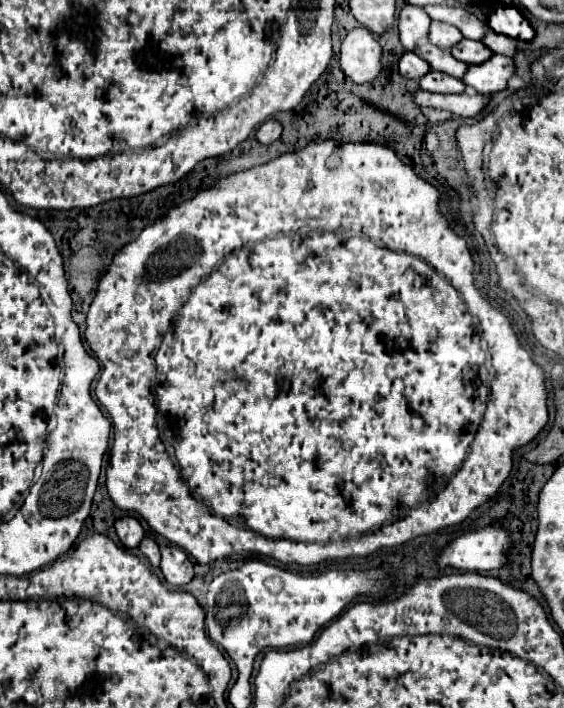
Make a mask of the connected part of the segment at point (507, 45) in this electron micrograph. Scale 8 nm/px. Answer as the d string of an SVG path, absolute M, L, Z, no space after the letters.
M491 28L485 32L485 36L481 38L481 42L495 54L503 54L503 56L513 56L515 54L515 44L511 38L505 38L501 34L495 34Z

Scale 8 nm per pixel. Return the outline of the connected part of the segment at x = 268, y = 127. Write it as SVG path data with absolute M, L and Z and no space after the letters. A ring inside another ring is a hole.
M267 120L257 130L257 140L261 144L273 144L281 136L281 130L283 130L283 126L277 120Z

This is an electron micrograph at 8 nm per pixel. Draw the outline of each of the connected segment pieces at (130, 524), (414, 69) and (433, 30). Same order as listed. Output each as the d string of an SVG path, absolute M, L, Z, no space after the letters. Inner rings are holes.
M123 516L123 518L119 518L115 522L115 530L117 530L119 540L127 548L137 548L139 542L143 540L143 536L145 536L145 530L143 530L143 526L139 524L139 520L135 516Z
M405 52L399 58L399 74L403 78L411 78L411 80L419 80L423 74L427 74L431 68L427 66L427 62L423 62L423 58L419 58L415 52Z
M431 22L431 26L429 26L429 42L443 48L443 50L449 50L461 38L463 36L459 34L459 30L455 26L451 26L451 24Z

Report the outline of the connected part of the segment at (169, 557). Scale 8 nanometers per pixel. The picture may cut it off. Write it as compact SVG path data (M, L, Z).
M165 546L161 550L161 572L173 586L185 586L193 578L193 564L189 556L177 546Z

